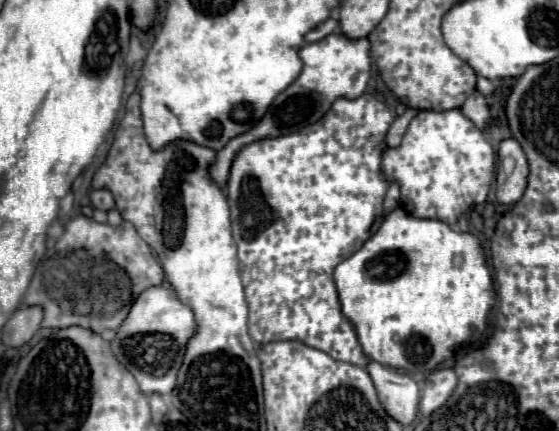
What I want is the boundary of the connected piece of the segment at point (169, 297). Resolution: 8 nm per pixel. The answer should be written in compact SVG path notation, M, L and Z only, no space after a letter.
M153 286L135 300L111 346L117 360L135 376L143 392L169 394L175 388L177 372L183 364L183 354L191 334L195 334L193 310L179 302L179 298L175 298L175 290L169 286Z

